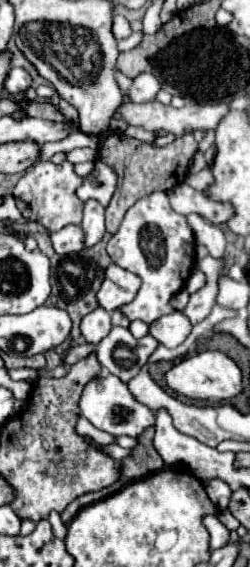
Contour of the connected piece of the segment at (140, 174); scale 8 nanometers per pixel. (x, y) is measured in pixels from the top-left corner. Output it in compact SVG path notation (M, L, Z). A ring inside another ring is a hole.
M110 132L106 136L106 140L102 142L100 150L98 150L98 160L102 160L104 164L112 166L114 170L122 170L122 178L118 182L118 188L106 208L106 230L110 234L114 234L126 214L126 210L142 196L158 192L158 190L170 190L174 188L180 180L184 180L190 160L198 150L198 142L192 136L192 132L178 136L172 144L168 144L166 148L154 148L148 142L140 142L136 138L128 138L128 136L118 136L116 132Z

